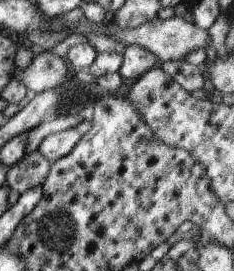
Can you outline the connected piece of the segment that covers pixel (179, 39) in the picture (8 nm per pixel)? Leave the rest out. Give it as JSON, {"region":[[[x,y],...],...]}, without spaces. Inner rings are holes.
{"region":[[[172,16],[168,19],[151,19],[138,27],[130,29],[120,29],[116,24],[107,24],[108,35],[112,35],[112,39],[116,39],[117,43],[122,45],[136,45],[142,47],[150,53],[154,53],[159,63],[163,60],[182,61],[186,53],[194,51],[194,49],[203,49],[207,53],[211,53],[210,37],[208,31],[196,27],[193,23],[188,23],[183,18]]]}

